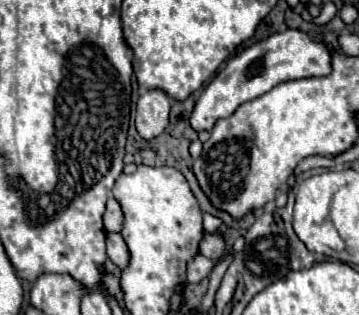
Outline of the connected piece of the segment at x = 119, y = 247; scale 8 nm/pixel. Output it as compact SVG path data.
M107 233L105 249L107 249L107 257L109 257L119 269L125 267L125 263L129 261L129 251L127 251L125 241L121 239L119 233Z

